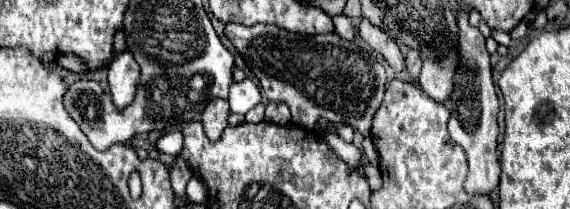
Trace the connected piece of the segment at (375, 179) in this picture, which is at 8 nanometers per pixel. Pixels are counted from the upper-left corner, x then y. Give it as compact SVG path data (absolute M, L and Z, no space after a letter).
M363 165L361 171L363 171L363 175L365 175L365 179L367 179L369 187L371 187L371 191L377 191L381 187L381 173L379 173L379 169L375 169L373 165Z

